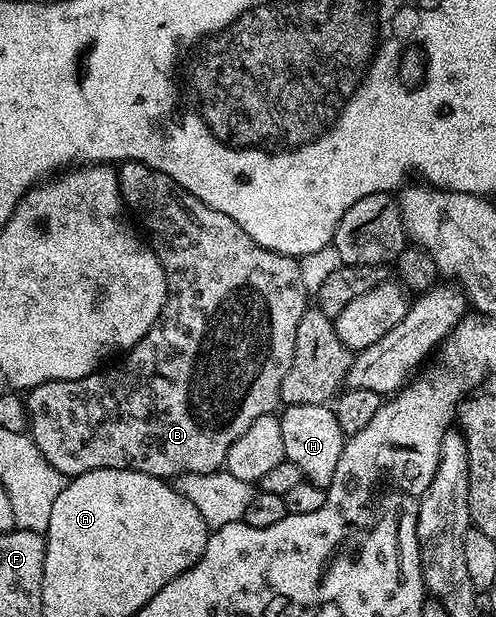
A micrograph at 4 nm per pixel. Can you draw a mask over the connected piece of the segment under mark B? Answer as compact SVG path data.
M125 161L119 164L116 176L120 195L125 201L127 210L131 214L133 211L140 218L139 226L141 228L144 226L148 230L147 242L164 270L168 282L168 300L164 302L164 312L160 314L158 321L154 321L146 337L142 337L142 341L134 344L131 351L123 356L124 364L121 365L117 375L97 373L74 381L46 381L42 385L31 388L26 395L28 431L32 440L38 445L42 457L46 457L46 461L50 461L50 465L54 465L54 469L58 469L58 473L65 477L75 477L82 473L90 473L94 469L109 467L137 471L165 481L172 481L177 475L221 470L230 445L234 445L234 441L238 441L238 437L242 437L242 433L246 433L246 429L250 429L250 425L258 421L258 417L271 415L281 406L282 377L286 377L286 369L290 369L290 361L294 357L298 321L302 321L302 313L310 306L310 292L302 283L300 260L255 243L237 223L226 217L226 213L218 213L218 209L210 209L210 205L198 201L194 193L182 189L182 185L178 185L170 177L166 177L166 173L154 167Z

